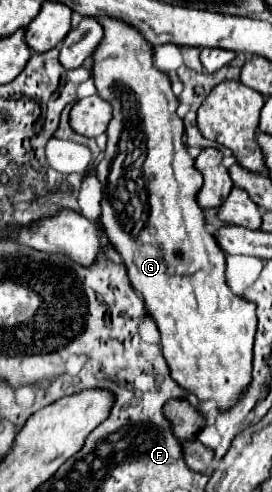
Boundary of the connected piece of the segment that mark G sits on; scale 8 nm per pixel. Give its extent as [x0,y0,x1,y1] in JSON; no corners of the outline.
[92,17,256,411]

